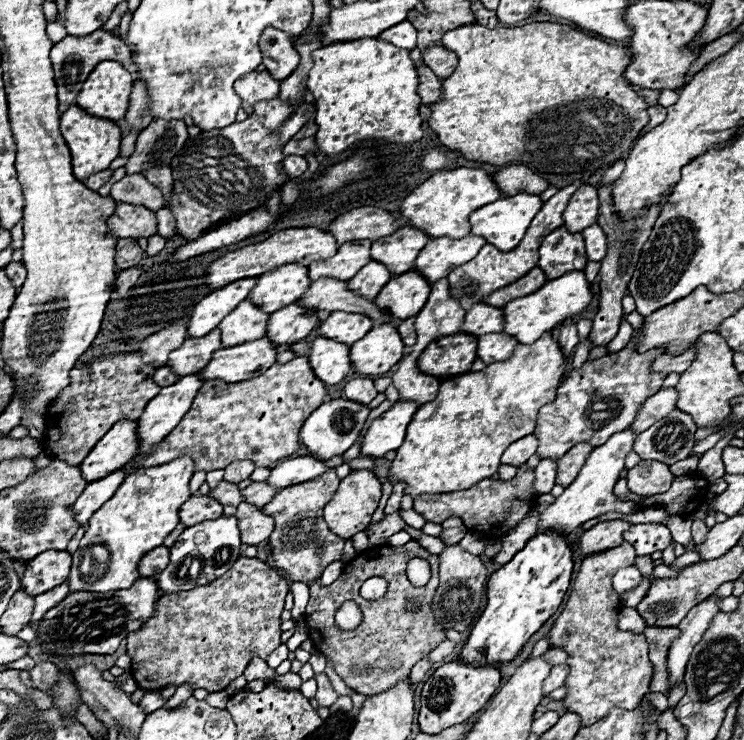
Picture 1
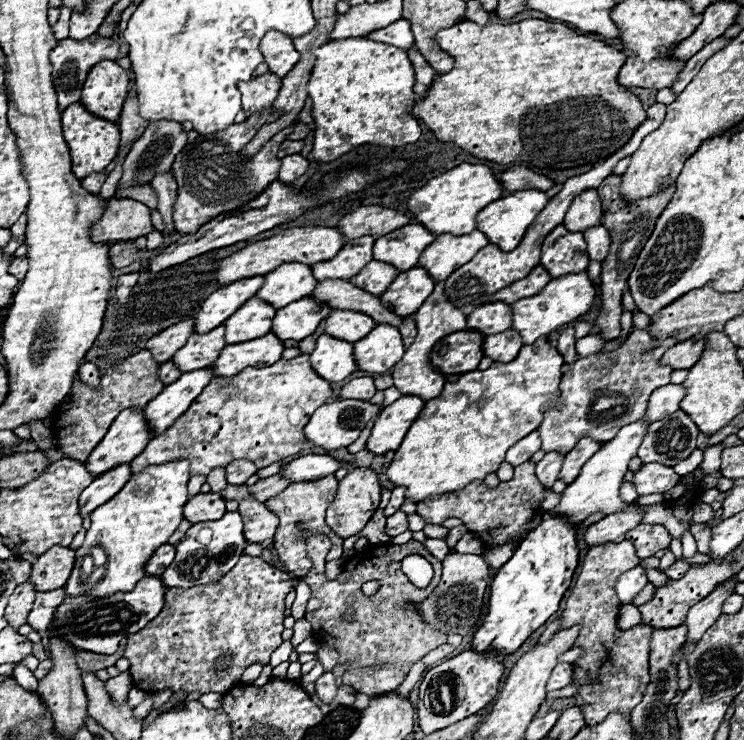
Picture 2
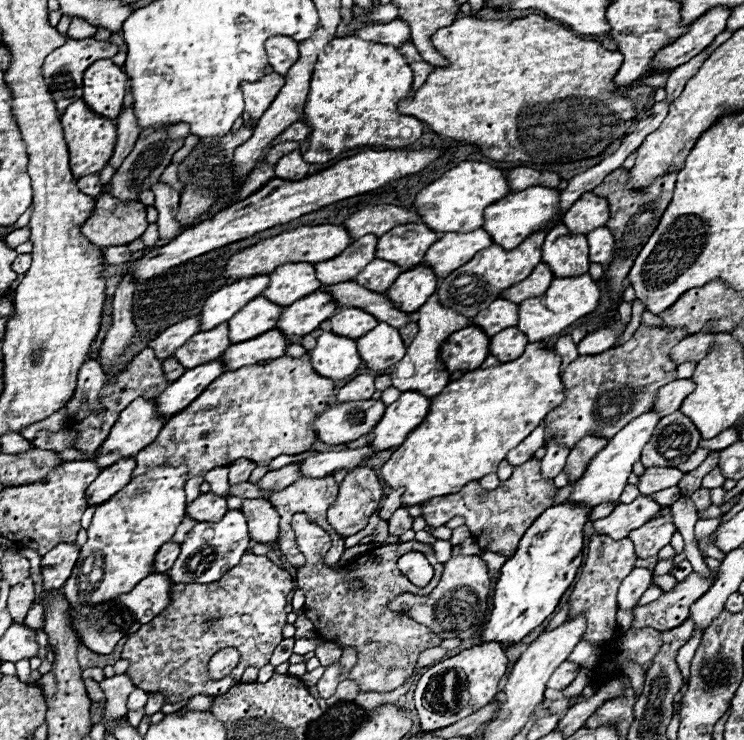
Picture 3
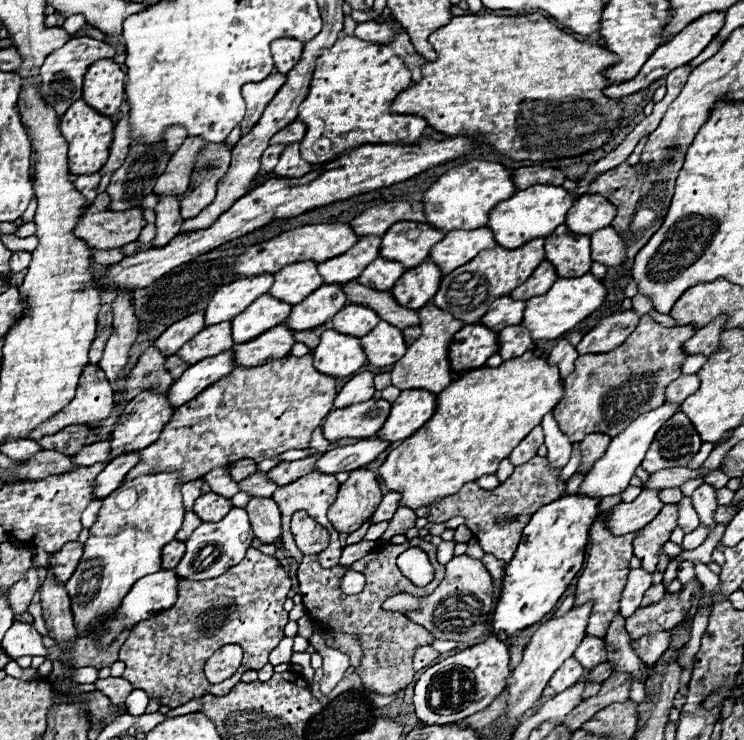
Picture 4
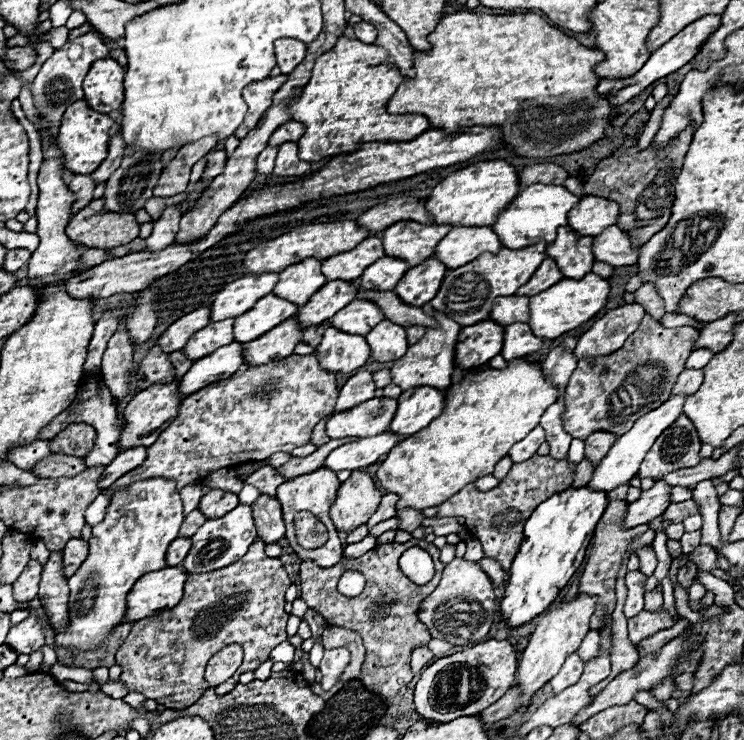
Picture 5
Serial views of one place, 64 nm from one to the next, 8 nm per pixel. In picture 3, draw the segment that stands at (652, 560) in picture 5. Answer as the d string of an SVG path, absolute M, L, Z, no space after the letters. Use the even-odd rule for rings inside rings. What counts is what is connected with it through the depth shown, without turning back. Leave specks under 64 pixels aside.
M666 506L666 514L646 522L644 526L640 526L640 530L632 530L630 540L634 542L638 558L654 558L666 544L670 544L672 534L674 534L672 508Z

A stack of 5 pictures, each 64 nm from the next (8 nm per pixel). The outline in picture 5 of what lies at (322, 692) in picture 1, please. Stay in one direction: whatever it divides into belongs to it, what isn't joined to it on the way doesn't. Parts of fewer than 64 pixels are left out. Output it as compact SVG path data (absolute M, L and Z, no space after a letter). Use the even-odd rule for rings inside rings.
M332 648L332 650L324 652L322 664L318 666L318 670L324 676L320 682L324 690L330 690L338 682L344 668L348 666L348 662L350 662L350 652L346 648Z

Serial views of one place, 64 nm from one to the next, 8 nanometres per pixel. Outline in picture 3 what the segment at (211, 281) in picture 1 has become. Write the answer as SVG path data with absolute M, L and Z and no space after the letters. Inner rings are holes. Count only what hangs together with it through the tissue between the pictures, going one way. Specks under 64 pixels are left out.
M322 224L322 226L300 226L290 232L282 232L274 238L262 240L250 248L244 248L242 252L234 254L226 264L226 278L250 278L258 274L272 274L278 266L288 262L326 262L330 258L336 258L352 244L352 238L344 226L336 224Z

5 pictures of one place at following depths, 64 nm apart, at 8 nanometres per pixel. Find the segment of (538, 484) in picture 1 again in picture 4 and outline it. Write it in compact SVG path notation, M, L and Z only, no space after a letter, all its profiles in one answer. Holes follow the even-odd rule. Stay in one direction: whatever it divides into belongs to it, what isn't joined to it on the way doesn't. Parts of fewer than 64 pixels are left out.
M550 410L544 418L542 418L542 428L546 434L546 446L548 446L548 460L552 468L564 468L568 458L570 458L570 450L572 444L568 440L568 436L558 428L558 422L554 420L554 410Z

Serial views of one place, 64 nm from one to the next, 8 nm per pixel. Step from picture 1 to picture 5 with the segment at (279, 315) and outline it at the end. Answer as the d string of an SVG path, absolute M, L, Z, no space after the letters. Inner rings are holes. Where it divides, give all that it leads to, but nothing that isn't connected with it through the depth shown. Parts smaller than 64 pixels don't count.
M336 280L336 282L326 282L312 298L306 306L298 308L296 318L300 318L300 322L304 322L304 326L316 326L328 318L332 318L332 314L336 314L338 310L342 310L344 306L348 306L348 302L352 302L356 298L356 286L352 282L344 282L344 280Z

